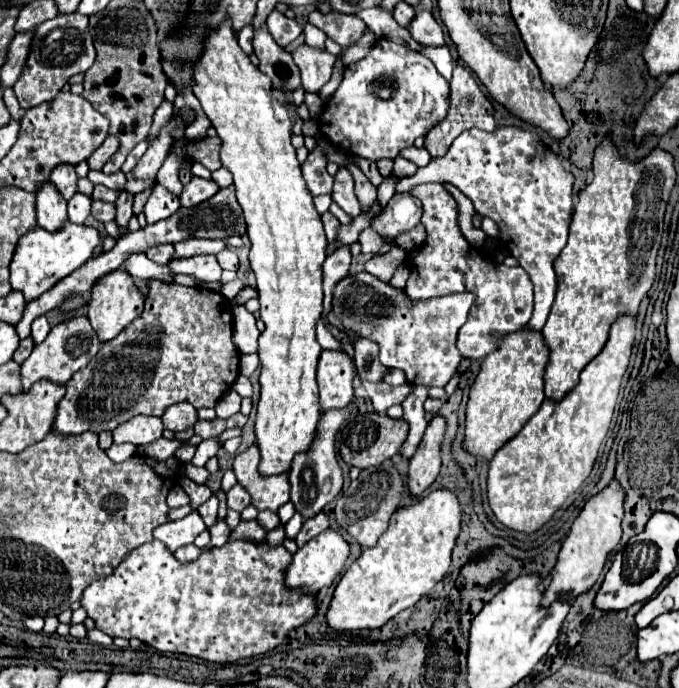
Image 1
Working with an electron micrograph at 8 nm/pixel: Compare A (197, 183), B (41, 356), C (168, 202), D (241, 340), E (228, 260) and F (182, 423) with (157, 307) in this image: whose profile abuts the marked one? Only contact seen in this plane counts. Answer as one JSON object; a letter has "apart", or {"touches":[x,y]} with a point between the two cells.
{"A":"apart","B":{"touches":[86,365]},"C":"apart","D":{"touches":[232,331]},"E":"apart","F":{"touches":[178,403]}}

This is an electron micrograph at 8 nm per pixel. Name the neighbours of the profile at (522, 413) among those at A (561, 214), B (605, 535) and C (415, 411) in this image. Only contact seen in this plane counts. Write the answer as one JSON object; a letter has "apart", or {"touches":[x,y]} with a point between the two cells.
{"A":{"touches":[533,329]},"B":"apart","C":"apart"}

